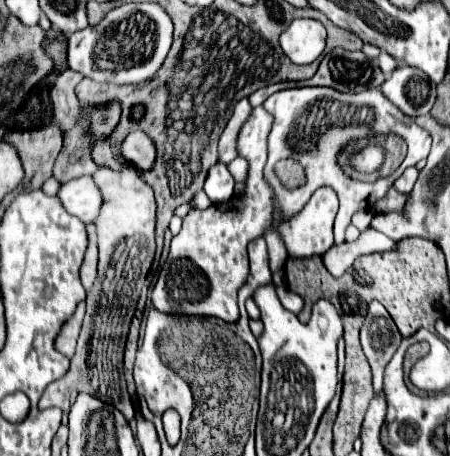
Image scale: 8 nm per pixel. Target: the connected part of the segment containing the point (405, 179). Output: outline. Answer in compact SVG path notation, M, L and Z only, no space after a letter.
M409 167L399 179L395 179L395 187L403 189L403 193L409 193L417 179L419 179L419 169L417 167Z

